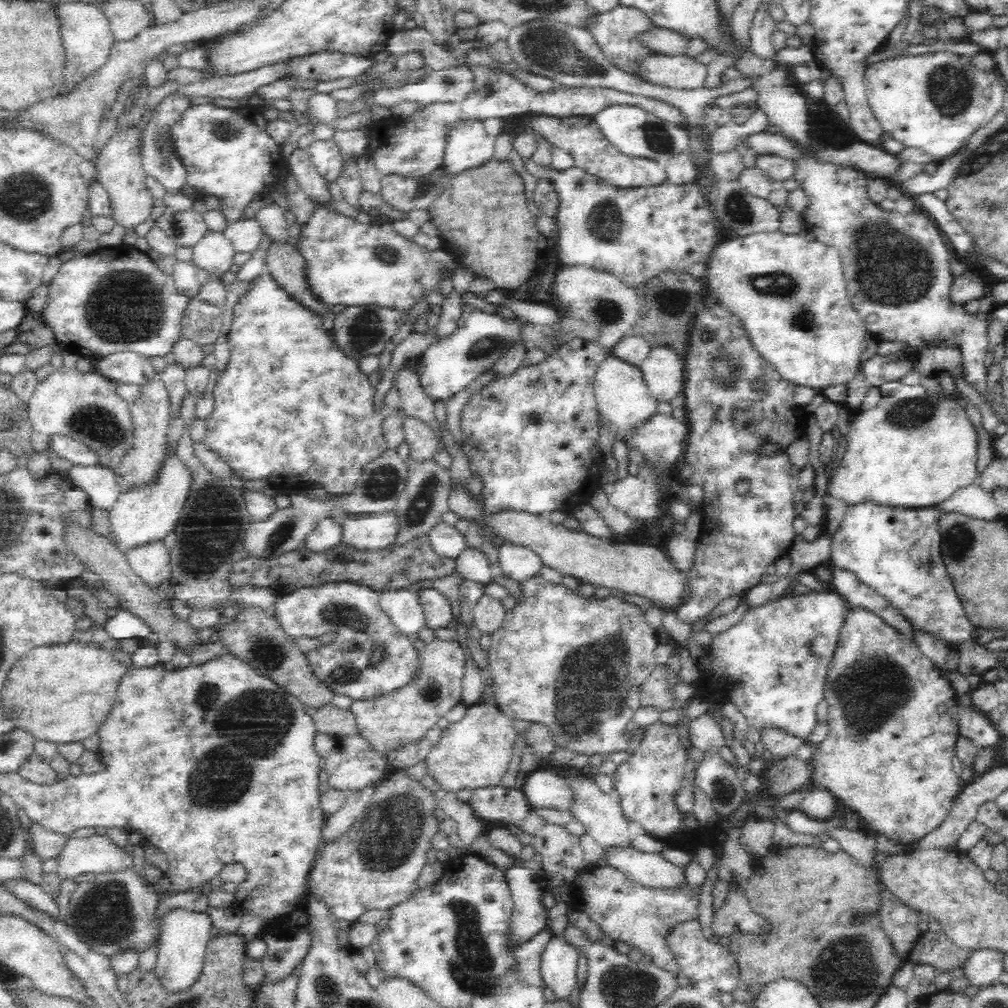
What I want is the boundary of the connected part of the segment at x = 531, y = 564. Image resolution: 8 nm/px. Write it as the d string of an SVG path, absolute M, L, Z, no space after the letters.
M508 542L498 550L498 562L503 574L516 582L538 575L543 567L534 551Z

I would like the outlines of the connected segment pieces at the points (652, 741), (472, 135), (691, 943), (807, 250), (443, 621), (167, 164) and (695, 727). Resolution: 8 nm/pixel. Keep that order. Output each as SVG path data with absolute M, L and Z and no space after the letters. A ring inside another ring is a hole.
M658 721L645 729L642 740L632 748L630 757L617 766L612 776L626 817L638 821L646 833L658 839L673 836L683 827L674 795L683 786L684 761L685 752L680 748L676 725Z
M466 120L452 127L441 166L441 176L445 180L454 178L466 170L480 168L490 162L496 150L495 142L496 136L486 133L480 120Z
M697 916L688 920L680 920L674 923L664 936L664 945L677 964L678 975L690 978L693 983L711 981L718 991L732 992L740 986L737 975L737 964L732 955L720 944L712 944L704 937L700 920Z
M759 232L730 238L715 244L704 258L706 284L720 295L732 312L744 317L750 337L764 357L776 365L782 376L796 384L806 384L819 390L827 386L848 384L863 372L860 350L865 344L866 326L848 298L846 279L839 254L816 239L807 241L798 234Z
M422 588L415 592L417 603L422 609L425 626L446 627L452 619L452 606L446 596L436 588Z
M167 95L158 103L152 111L150 120L144 124L142 133L142 151L141 165L147 176L156 178L162 186L172 193L180 191L184 184L187 184L186 163L176 147L176 141L172 137L172 128L176 121L182 116L182 113L190 106L190 98L182 98L181 96Z
M704 714L690 722L690 739L696 750L700 752L717 753L725 745L721 726L710 716Z

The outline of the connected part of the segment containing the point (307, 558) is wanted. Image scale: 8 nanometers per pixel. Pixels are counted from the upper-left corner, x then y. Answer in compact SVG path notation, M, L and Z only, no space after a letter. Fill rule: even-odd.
M427 536L414 538L403 546L393 548L388 546L378 551L358 551L348 549L340 544L326 552L314 554L306 550L293 550L270 560L256 560L244 557L234 563L229 574L230 584L240 586L249 584L268 588L277 595L283 595L295 588L319 587L336 580L352 580L358 584L372 586L376 590L406 588L408 584L416 583L421 579L433 579L448 576L455 572L456 558L438 555L433 550Z

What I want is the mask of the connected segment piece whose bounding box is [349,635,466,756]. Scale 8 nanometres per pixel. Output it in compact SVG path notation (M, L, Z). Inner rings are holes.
M432 636L428 639L422 648L417 650L418 660L412 678L391 691L384 694L368 697L352 699L351 707L354 715L356 715L356 723L358 723L358 732L376 749L376 751L386 756L393 748L400 746L405 742L414 742L425 736L427 730L436 726L436 722L440 720L446 713L461 702L462 685L466 670L466 650L462 648L460 640L450 638L446 640L444 637Z

